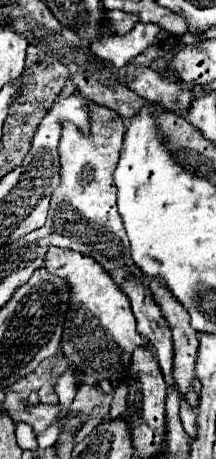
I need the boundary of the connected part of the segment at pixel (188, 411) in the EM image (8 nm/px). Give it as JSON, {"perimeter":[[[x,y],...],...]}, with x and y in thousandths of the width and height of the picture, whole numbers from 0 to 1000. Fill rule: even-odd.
{"perimeter":[[[829,858],[829,871],[838,871],[838,885],[829,885],[829,906],[838,906],[838,919],[847,919],[847,932],[866,941],[866,950],[884,959],[903,959],[903,915],[912,915],[912,898],[866,880],[866,867],[847,858]]]}

